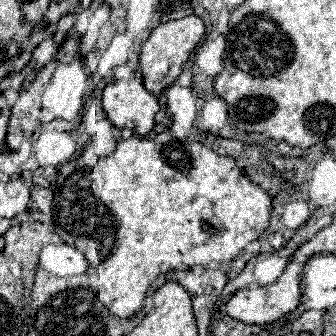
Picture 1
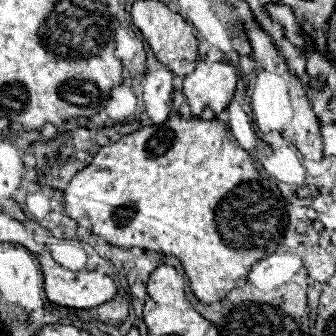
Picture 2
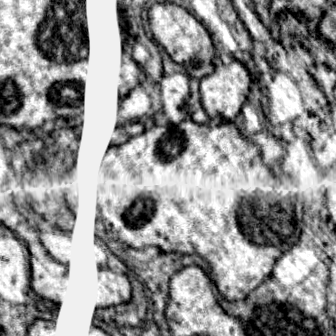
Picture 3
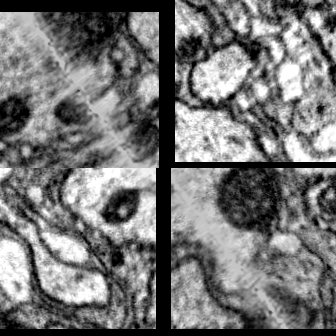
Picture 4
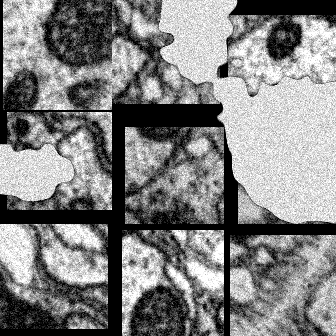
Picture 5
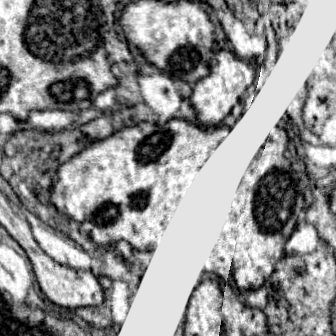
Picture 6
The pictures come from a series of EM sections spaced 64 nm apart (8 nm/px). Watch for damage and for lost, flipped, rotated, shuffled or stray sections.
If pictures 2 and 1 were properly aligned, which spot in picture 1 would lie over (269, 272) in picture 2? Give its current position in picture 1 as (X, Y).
(65, 258)

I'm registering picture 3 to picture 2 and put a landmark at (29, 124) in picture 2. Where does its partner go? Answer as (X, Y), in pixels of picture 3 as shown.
(17, 128)

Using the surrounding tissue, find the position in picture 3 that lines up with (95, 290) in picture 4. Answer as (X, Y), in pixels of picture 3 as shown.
(118, 286)

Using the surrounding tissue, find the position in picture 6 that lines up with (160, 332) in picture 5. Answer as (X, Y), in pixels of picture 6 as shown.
(273, 213)

